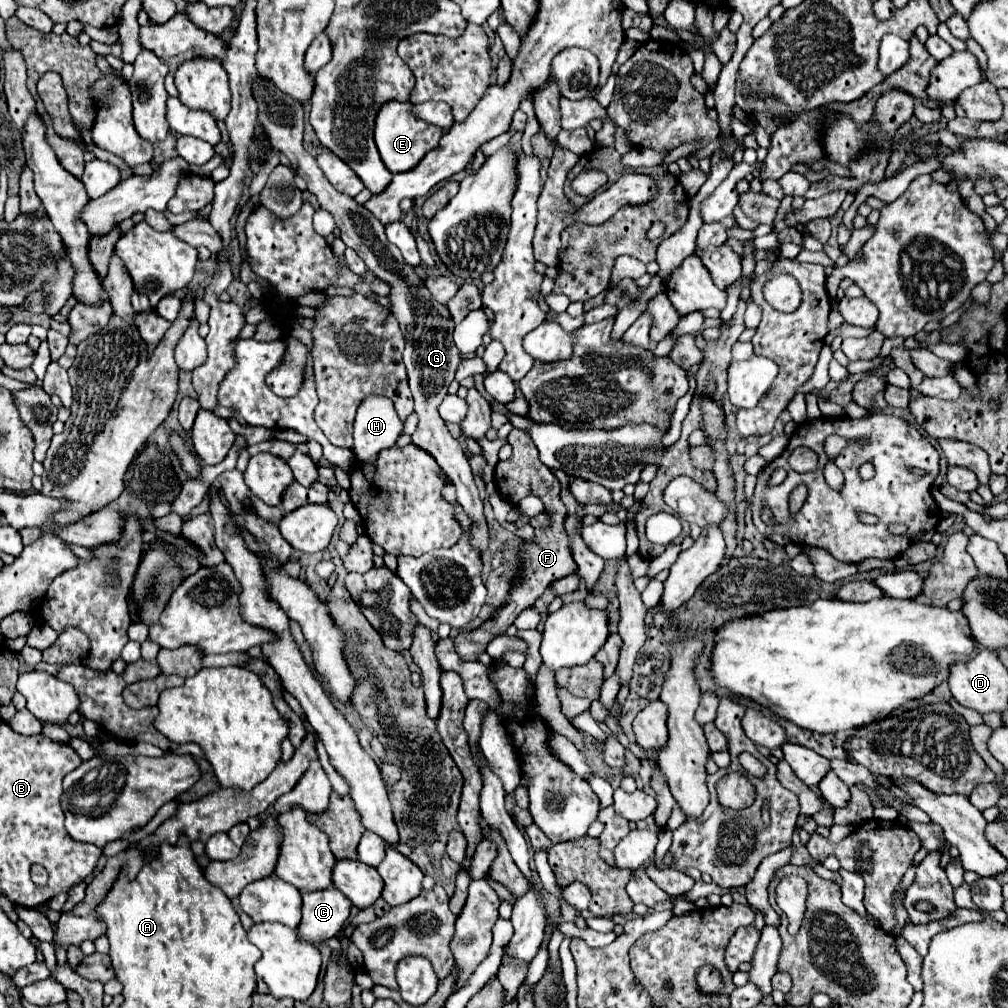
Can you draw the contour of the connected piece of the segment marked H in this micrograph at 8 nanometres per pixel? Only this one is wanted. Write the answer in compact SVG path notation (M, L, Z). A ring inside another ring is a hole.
M367 396L355 416L353 452L359 462L373 462L379 450L395 446L405 422L397 416L387 396Z

